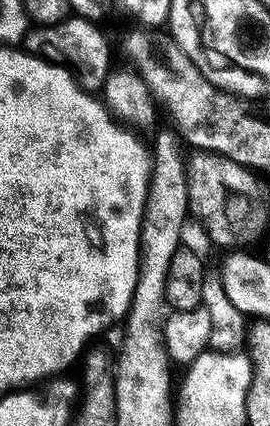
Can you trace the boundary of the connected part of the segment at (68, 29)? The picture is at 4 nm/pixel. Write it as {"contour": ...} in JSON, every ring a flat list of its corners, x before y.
{"contour":[[70,16,50,26,34,25,26,33,23,46,28,53,52,62,54,66,64,66,77,80,83,90,97,92,102,89,111,73,109,66,109,42,96,21]]}

